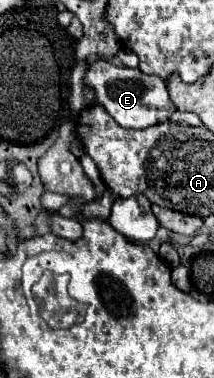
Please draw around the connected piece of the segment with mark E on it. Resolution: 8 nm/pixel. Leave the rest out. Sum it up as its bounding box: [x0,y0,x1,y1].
[83,59,175,129]

